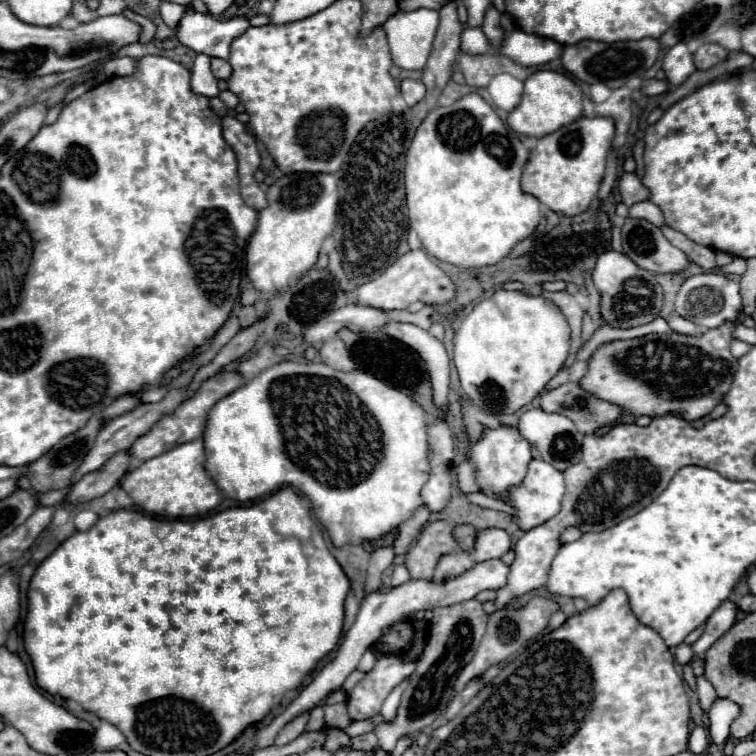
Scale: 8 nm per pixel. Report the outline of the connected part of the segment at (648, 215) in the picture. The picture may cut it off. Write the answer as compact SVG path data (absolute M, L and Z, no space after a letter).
M639 201L639 203L631 205L629 217L631 219L645 219L645 221L651 221L653 225L657 225L657 227L663 227L663 213L651 201Z

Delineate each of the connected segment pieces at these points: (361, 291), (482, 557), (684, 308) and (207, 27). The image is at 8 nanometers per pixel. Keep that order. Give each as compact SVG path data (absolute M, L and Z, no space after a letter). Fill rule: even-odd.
M413 249L399 257L385 273L381 273L377 279L359 285L355 289L355 301L359 305L367 307L379 307L379 309L407 309L415 301L423 301L427 305L445 303L455 297L453 281L447 277L443 269L439 269L423 249Z
M487 529L477 533L473 559L475 563L483 563L489 559L501 559L511 549L511 539L503 529Z
M719 273L693 275L681 285L677 299L675 299L675 311L681 317L693 321L695 325L699 325L703 329L721 327L723 323L735 323L743 311L739 283L735 279L729 279L729 277L719 275Z
M185 5L177 27L177 39L195 53L227 59L231 41L245 29L249 29L249 21L245 17L219 21L211 13L201 13L193 5Z

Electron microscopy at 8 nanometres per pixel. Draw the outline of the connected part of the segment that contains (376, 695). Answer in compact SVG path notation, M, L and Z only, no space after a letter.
M381 655L373 671L365 675L363 681L357 683L353 693L347 699L349 715L353 721L369 719L381 711L385 697L391 693L395 685L407 679L415 671L413 661L405 661L397 655Z

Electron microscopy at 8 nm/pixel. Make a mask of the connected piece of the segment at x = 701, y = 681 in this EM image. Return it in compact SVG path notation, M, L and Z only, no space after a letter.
M697 677L697 695L699 695L699 703L701 703L703 711L707 711L709 705L713 703L713 699L717 697L713 685L705 677Z

